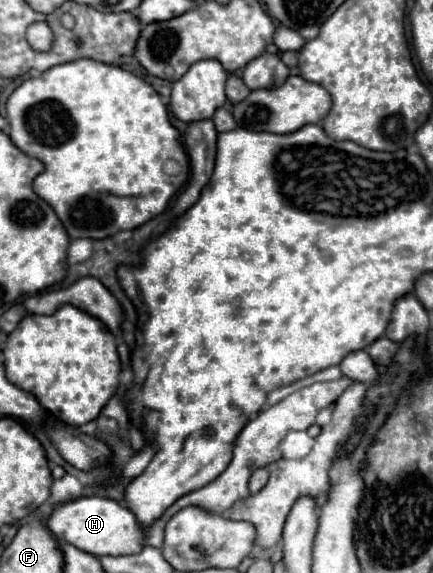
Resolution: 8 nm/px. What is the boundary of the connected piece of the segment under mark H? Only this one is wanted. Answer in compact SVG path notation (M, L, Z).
M80 497L74 499L70 503L58 505L48 521L46 527L52 531L52 535L56 539L62 539L70 545L74 545L80 551L86 551L94 557L100 555L130 555L130 553L138 553L144 545L144 529L142 525L136 521L134 513L126 507L122 507L118 501L114 499L106 499L106 497Z

